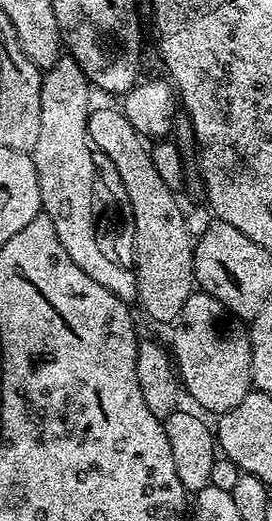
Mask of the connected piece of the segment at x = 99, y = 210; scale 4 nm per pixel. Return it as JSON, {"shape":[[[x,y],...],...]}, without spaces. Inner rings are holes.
{"shape":[[[63,53],[52,67],[46,68],[41,85],[41,134],[33,152],[37,181],[41,185],[42,214],[53,221],[57,229],[57,241],[65,253],[73,257],[73,265],[109,289],[124,303],[131,305],[138,300],[139,286],[134,270],[115,256],[105,236],[99,232],[110,221],[110,211],[130,212],[131,202],[125,193],[121,173],[109,161],[109,157],[89,137],[87,118],[91,116],[93,88],[88,83],[81,65]]]}

